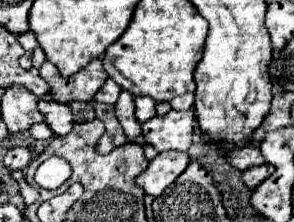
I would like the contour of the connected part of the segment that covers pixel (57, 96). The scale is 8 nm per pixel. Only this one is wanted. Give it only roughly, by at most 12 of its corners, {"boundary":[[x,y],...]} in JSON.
{"boundary":[[100,58],[70,78],[46,60],[40,76],[46,98],[90,102],[108,78]]}

